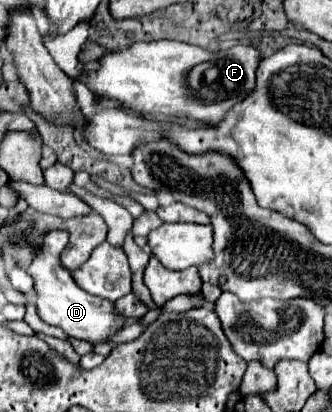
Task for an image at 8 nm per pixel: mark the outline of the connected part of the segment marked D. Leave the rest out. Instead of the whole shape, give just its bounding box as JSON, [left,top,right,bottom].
[28,230,126,344]

